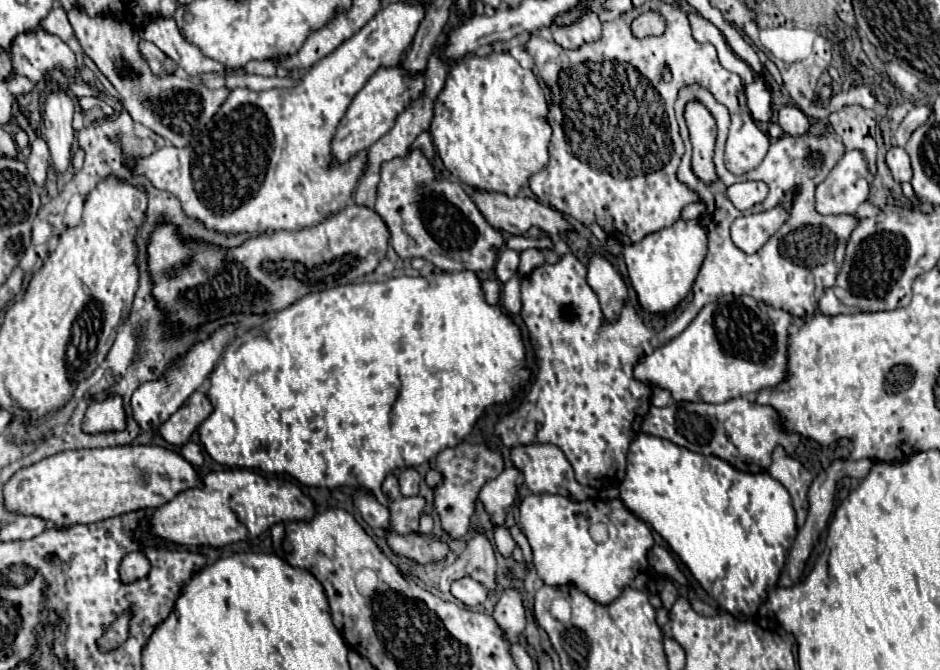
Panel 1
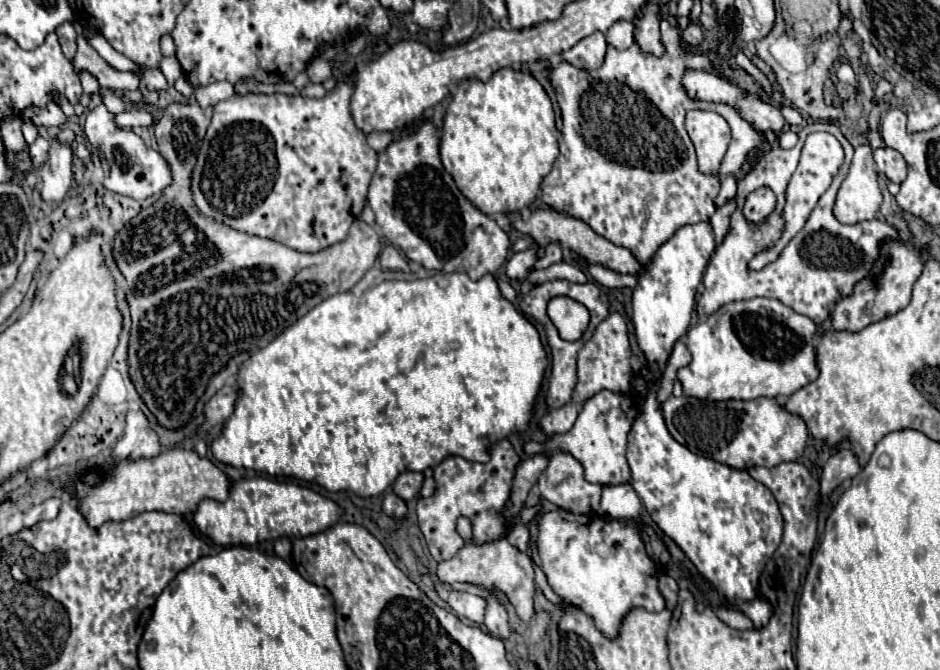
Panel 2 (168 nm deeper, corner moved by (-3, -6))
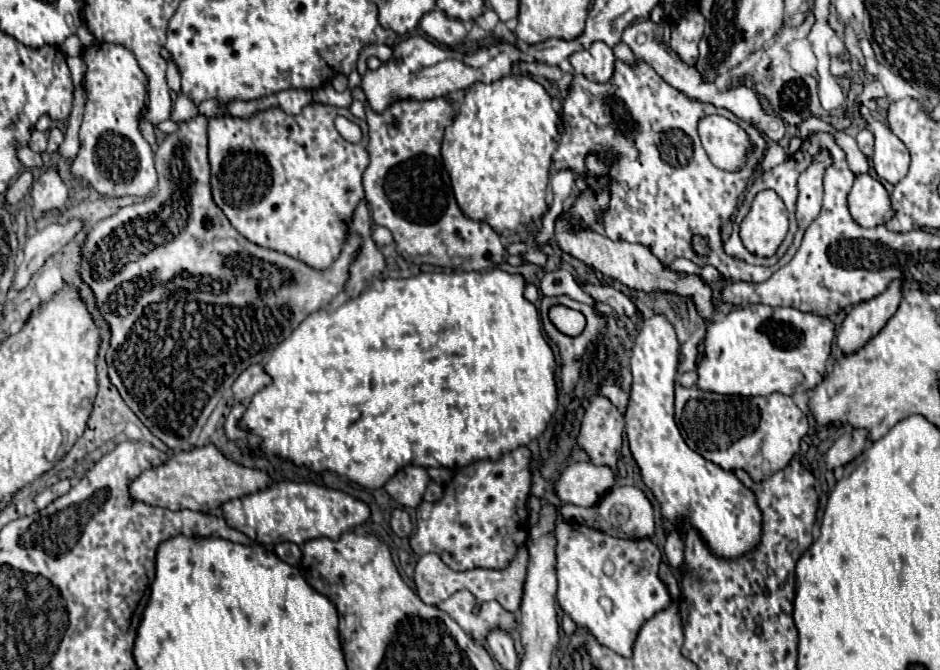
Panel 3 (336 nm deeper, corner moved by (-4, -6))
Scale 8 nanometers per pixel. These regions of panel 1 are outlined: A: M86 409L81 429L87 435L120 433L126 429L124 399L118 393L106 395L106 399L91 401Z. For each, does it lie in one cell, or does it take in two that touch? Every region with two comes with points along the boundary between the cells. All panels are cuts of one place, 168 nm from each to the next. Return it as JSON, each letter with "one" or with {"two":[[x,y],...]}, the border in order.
{"A":"one"}

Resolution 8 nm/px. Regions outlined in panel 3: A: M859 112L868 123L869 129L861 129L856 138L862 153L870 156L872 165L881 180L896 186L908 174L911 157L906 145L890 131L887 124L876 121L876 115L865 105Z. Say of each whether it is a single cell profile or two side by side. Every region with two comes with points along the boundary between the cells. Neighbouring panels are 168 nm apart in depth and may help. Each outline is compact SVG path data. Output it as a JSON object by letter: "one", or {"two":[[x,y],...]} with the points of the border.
{"A":{"two":[[869,129],[874,137],[870,156]]}}

